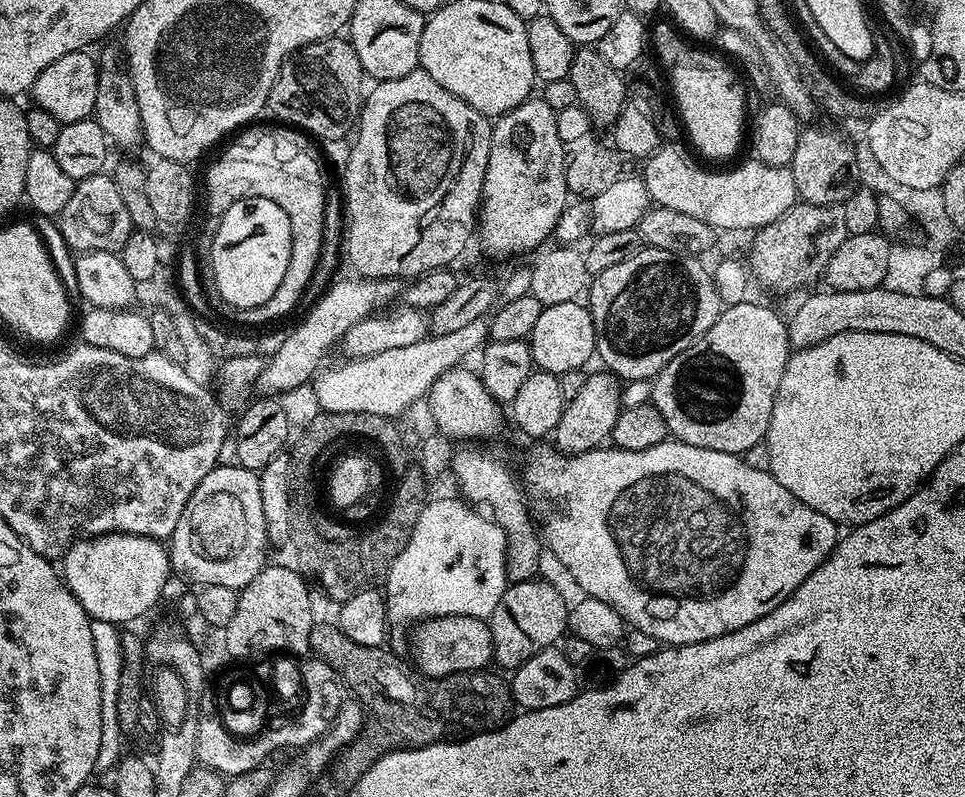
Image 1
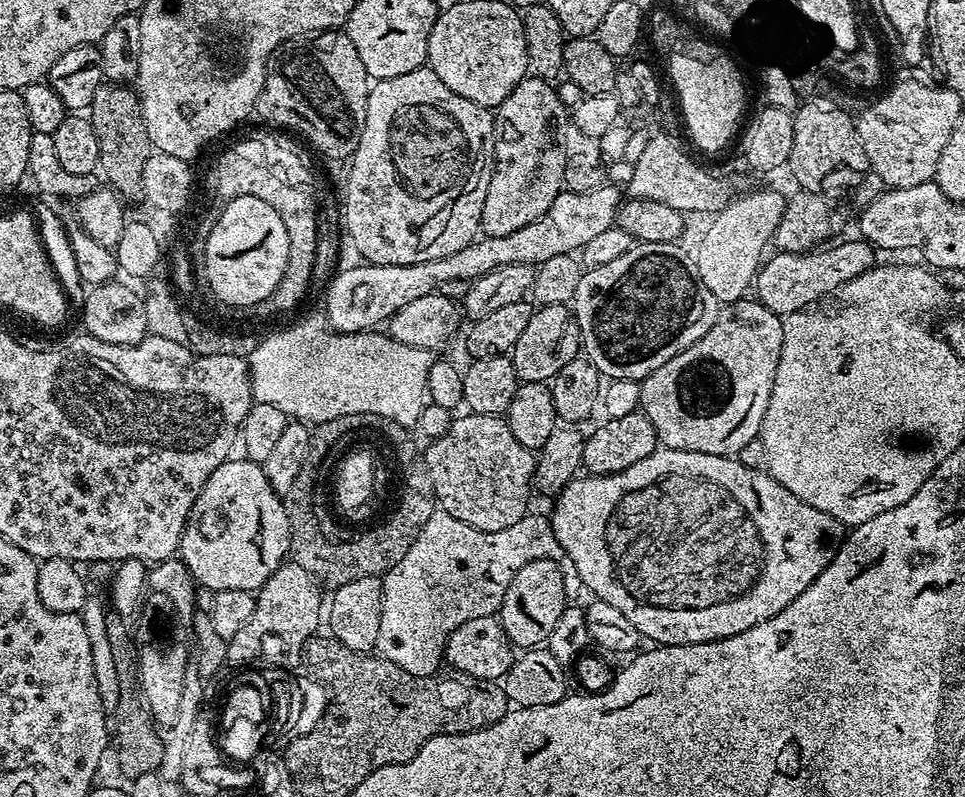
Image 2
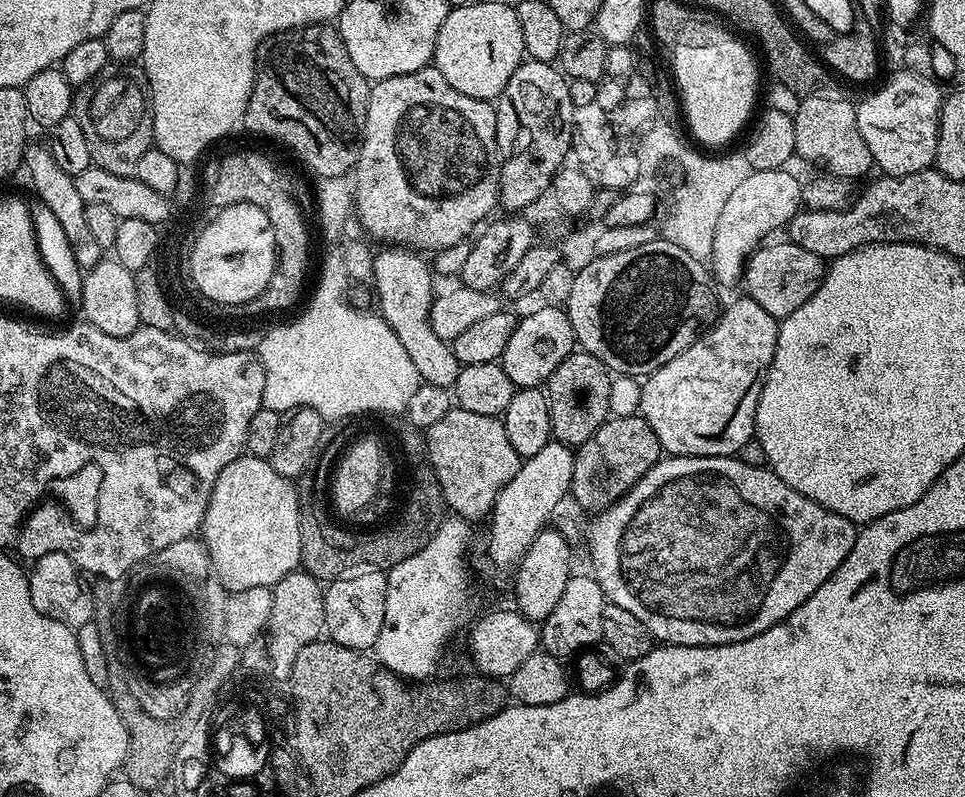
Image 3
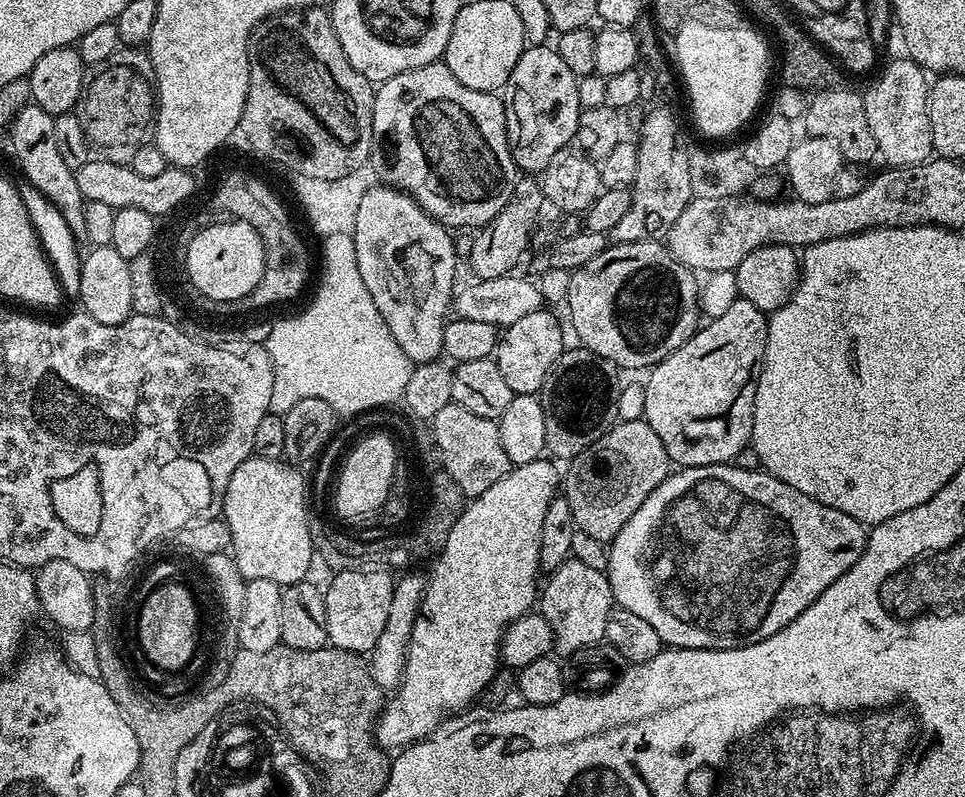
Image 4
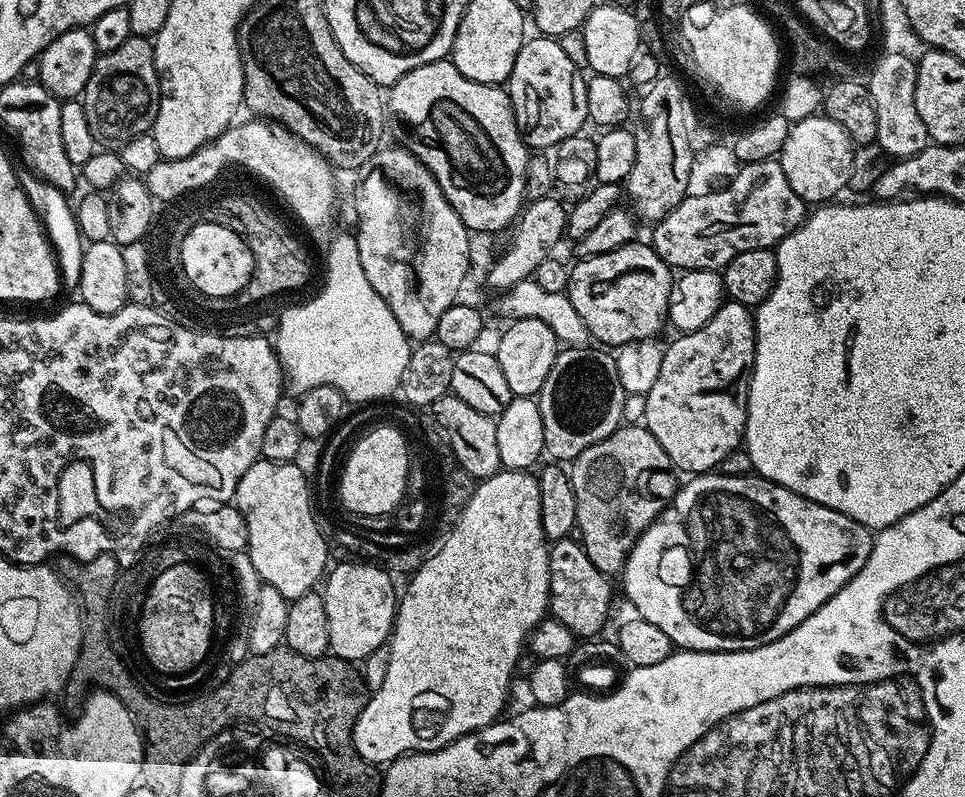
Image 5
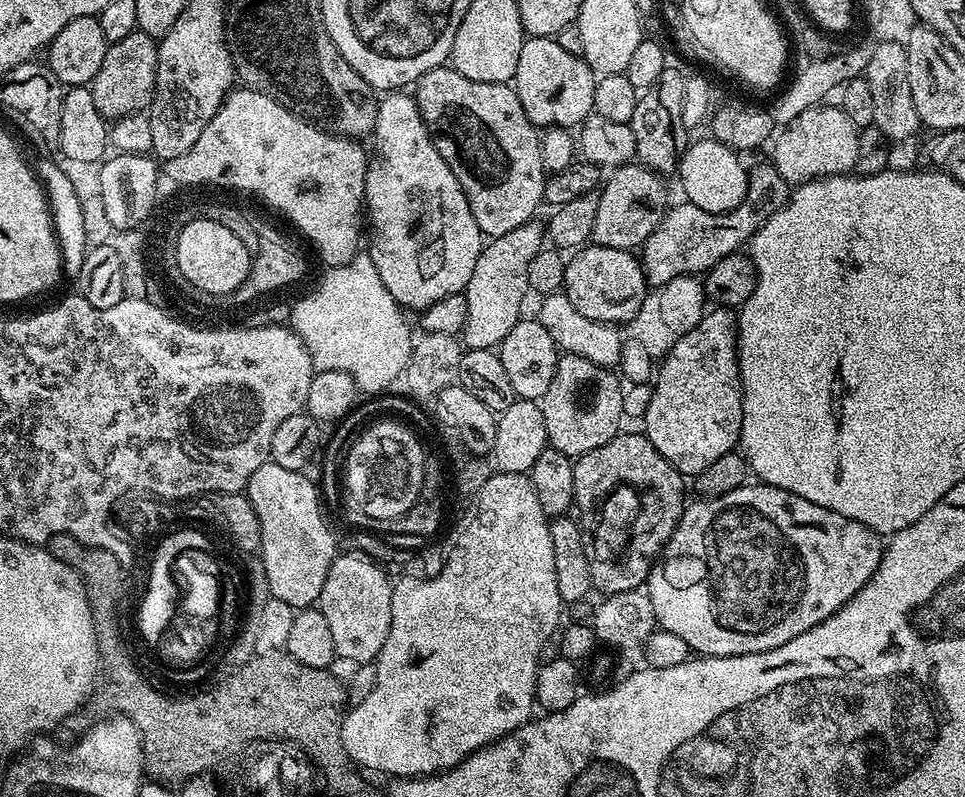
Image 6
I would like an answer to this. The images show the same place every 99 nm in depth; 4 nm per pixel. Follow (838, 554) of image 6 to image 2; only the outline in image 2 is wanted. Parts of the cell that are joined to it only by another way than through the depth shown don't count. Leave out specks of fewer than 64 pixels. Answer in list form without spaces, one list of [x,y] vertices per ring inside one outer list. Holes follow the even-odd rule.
[[[663,446],[642,458],[642,462],[634,462],[621,472],[584,474],[573,478],[560,489],[555,500],[556,509],[550,512],[550,519],[554,534],[564,547],[567,563],[576,567],[581,582],[592,591],[595,599],[610,602],[610,606],[622,610],[622,614],[626,614],[626,618],[630,618],[632,625],[639,630],[641,637],[648,639],[649,636],[657,645],[701,644],[730,638],[734,634],[742,634],[742,630],[750,630],[750,626],[758,626],[758,622],[766,622],[766,618],[774,618],[774,614],[786,610],[786,606],[790,606],[790,602],[794,602],[794,598],[798,598],[798,594],[802,594],[802,590],[806,590],[806,586],[810,586],[814,578],[826,570],[846,535],[845,525],[830,518],[830,514],[822,514],[822,510],[814,510],[814,506],[806,506],[802,498],[790,494],[790,490],[783,488],[768,471],[750,470],[750,466],[742,466],[740,460],[731,456],[687,452]]]

